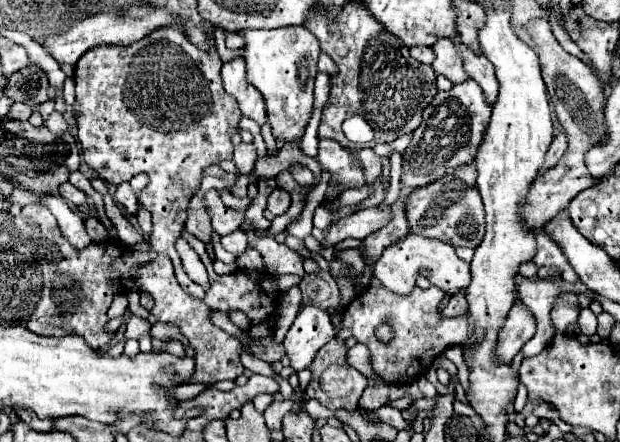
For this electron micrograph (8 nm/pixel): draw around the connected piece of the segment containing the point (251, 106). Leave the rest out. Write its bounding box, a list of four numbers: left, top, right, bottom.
[221,58,267,124]

